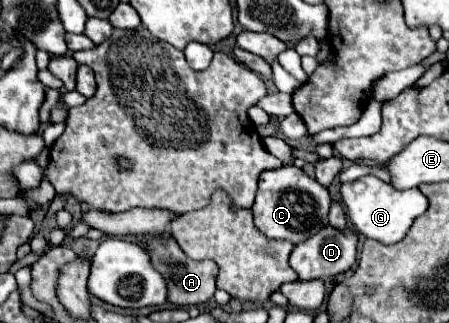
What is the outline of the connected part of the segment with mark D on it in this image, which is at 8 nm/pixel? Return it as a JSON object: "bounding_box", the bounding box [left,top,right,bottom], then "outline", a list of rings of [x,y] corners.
{"bounding_box":[291,225,359,279],"outline":[[[331,225],[321,227],[319,235],[313,235],[313,239],[305,243],[297,243],[291,251],[291,267],[299,275],[299,279],[325,279],[325,277],[335,277],[339,273],[345,273],[353,263],[357,255],[357,241],[359,235],[357,231],[351,229],[351,233],[345,233],[341,229],[335,229]]]}

